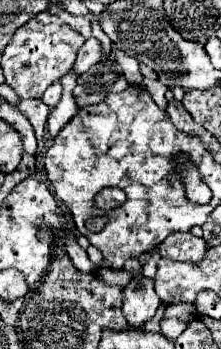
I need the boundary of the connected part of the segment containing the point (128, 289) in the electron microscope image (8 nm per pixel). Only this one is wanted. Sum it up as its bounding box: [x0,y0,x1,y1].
[123,276,159,328]

